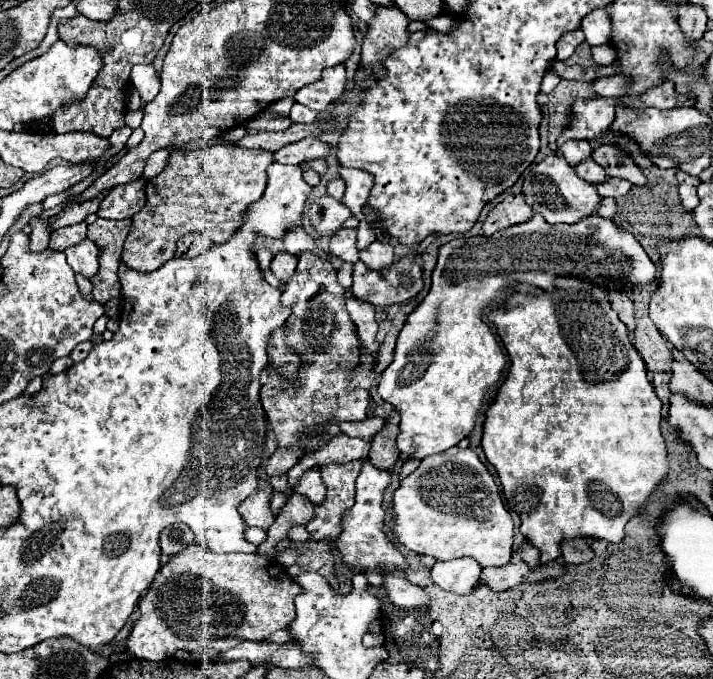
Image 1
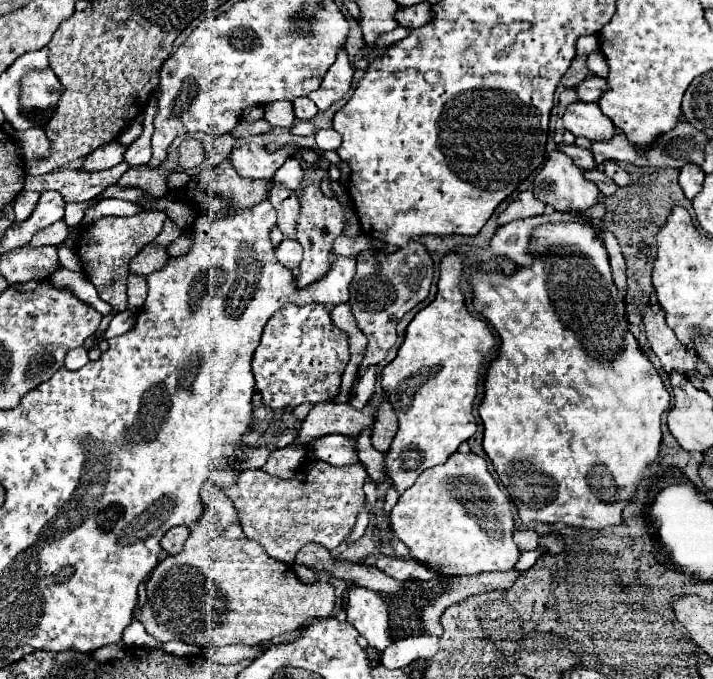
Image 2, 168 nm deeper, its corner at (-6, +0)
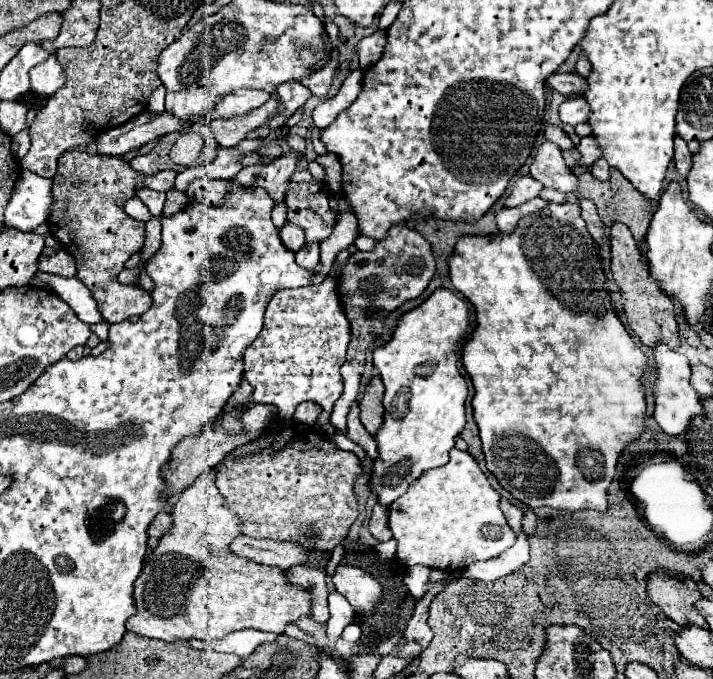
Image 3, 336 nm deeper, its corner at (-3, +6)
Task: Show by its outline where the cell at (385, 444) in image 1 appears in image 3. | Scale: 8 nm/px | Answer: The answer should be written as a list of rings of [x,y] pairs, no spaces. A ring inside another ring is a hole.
[[[374,376],[370,384],[366,386],[364,398],[360,400],[360,420],[364,428],[376,436],[384,422],[384,406],[382,406],[382,396],[384,396],[384,384],[380,376]]]

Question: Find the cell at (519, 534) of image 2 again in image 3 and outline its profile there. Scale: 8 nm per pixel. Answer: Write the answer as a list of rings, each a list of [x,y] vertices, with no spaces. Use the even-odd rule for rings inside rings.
[[[502,498],[500,508],[502,508],[502,512],[504,512],[506,520],[508,520],[508,526],[510,526],[516,534],[518,534],[518,532],[522,532],[522,518],[524,518],[524,512],[522,512],[520,508],[512,506],[506,498]]]

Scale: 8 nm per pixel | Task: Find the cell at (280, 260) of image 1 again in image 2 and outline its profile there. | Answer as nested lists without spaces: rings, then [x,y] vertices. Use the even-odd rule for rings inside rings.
[[[285,238],[277,248],[275,248],[277,260],[287,266],[287,268],[297,268],[301,258],[303,258],[303,248],[295,238]]]

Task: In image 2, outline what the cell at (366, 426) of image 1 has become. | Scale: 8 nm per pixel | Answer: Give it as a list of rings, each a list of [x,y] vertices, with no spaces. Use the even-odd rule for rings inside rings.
[[[321,402],[309,410],[295,440],[309,444],[311,440],[317,440],[319,436],[327,436],[327,434],[359,436],[359,432],[371,424],[373,418],[367,416],[365,412],[355,410],[351,404]]]

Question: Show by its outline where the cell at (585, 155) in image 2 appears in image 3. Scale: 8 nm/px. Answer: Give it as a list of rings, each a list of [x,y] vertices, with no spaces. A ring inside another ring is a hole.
[[[548,126],[548,128],[544,128],[544,136],[546,136],[546,140],[554,142],[554,144],[556,144],[558,148],[562,148],[562,150],[574,148],[570,136],[568,136],[562,128],[558,128],[558,126]]]

